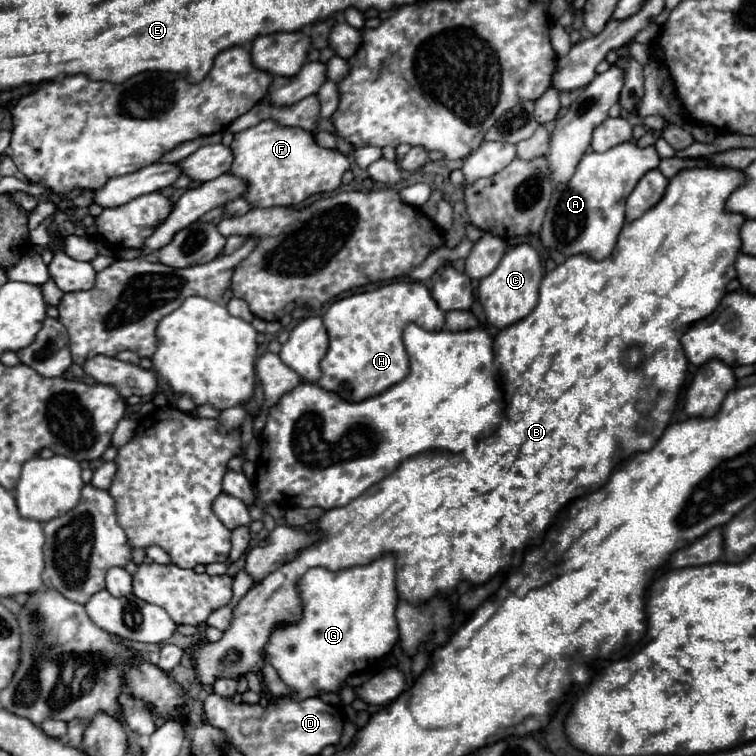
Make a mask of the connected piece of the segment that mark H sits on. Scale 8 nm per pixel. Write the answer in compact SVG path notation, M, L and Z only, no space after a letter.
M395 281L375 291L335 301L323 315L323 323L329 333L329 351L321 359L321 377L317 385L349 403L359 403L383 393L407 377L409 357L401 341L405 325L415 323L427 331L441 331L445 313L423 283Z

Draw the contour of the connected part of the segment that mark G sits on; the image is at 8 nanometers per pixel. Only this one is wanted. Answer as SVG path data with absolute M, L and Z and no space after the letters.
M385 553L367 565L329 571L325 567L313 567L297 579L297 593L301 597L301 619L297 623L283 623L273 629L265 653L271 665L287 687L295 691L293 699L305 699L317 695L317 691L337 691L345 679L359 669L367 667L367 659L381 659L397 643L397 587L395 587L395 555Z

